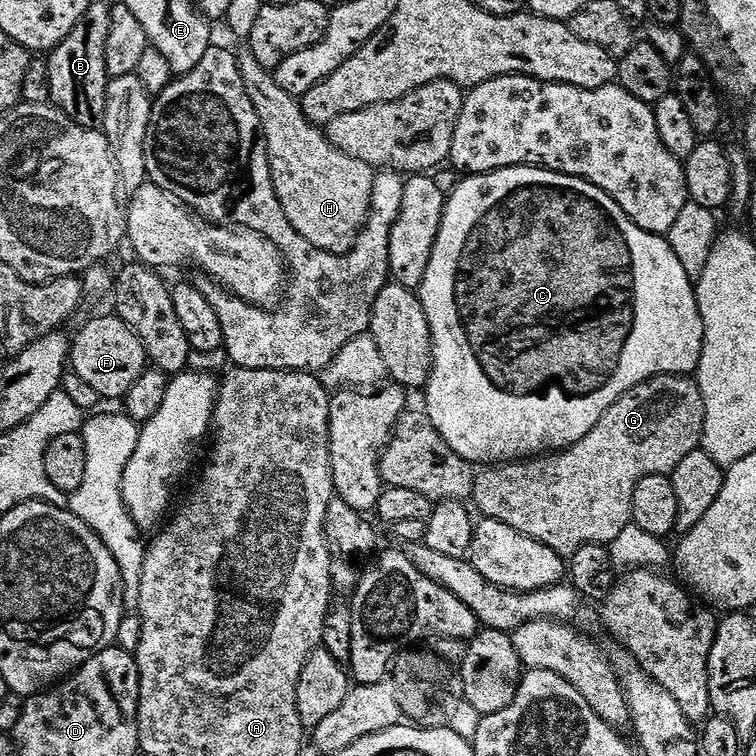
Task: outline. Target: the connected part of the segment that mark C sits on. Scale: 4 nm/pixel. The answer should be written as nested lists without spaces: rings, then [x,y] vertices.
[[[503,168],[497,172],[484,172],[481,176],[465,175],[464,180],[453,192],[447,193],[444,201],[444,213],[438,230],[438,238],[434,242],[434,250],[430,258],[430,266],[426,266],[426,278],[420,284],[418,295],[425,310],[425,316],[429,322],[429,330],[432,335],[432,375],[430,376],[426,392],[428,392],[428,408],[426,415],[431,418],[432,424],[442,434],[442,438],[455,448],[458,455],[465,461],[478,466],[495,466],[499,463],[520,462],[529,458],[536,458],[543,454],[554,451],[563,451],[569,446],[577,444],[586,436],[601,420],[602,414],[606,412],[622,396],[629,392],[634,386],[642,381],[651,380],[656,376],[665,375],[691,375],[695,373],[702,358],[704,349],[704,323],[702,314],[698,310],[695,285],[693,279],[682,266],[678,256],[671,248],[667,239],[659,233],[642,230],[635,222],[626,215],[598,186],[589,184],[588,181],[580,179],[579,176],[566,176],[563,172],[552,172],[548,168]]]

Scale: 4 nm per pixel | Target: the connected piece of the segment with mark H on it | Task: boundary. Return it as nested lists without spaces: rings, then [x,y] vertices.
[[[251,50],[239,53],[242,82],[258,110],[262,136],[268,146],[268,161],[274,190],[288,224],[306,242],[323,252],[343,254],[361,239],[368,211],[372,208],[372,187],[377,169],[352,158],[328,141],[325,129],[306,118],[301,101],[278,86],[275,75],[254,58]]]

